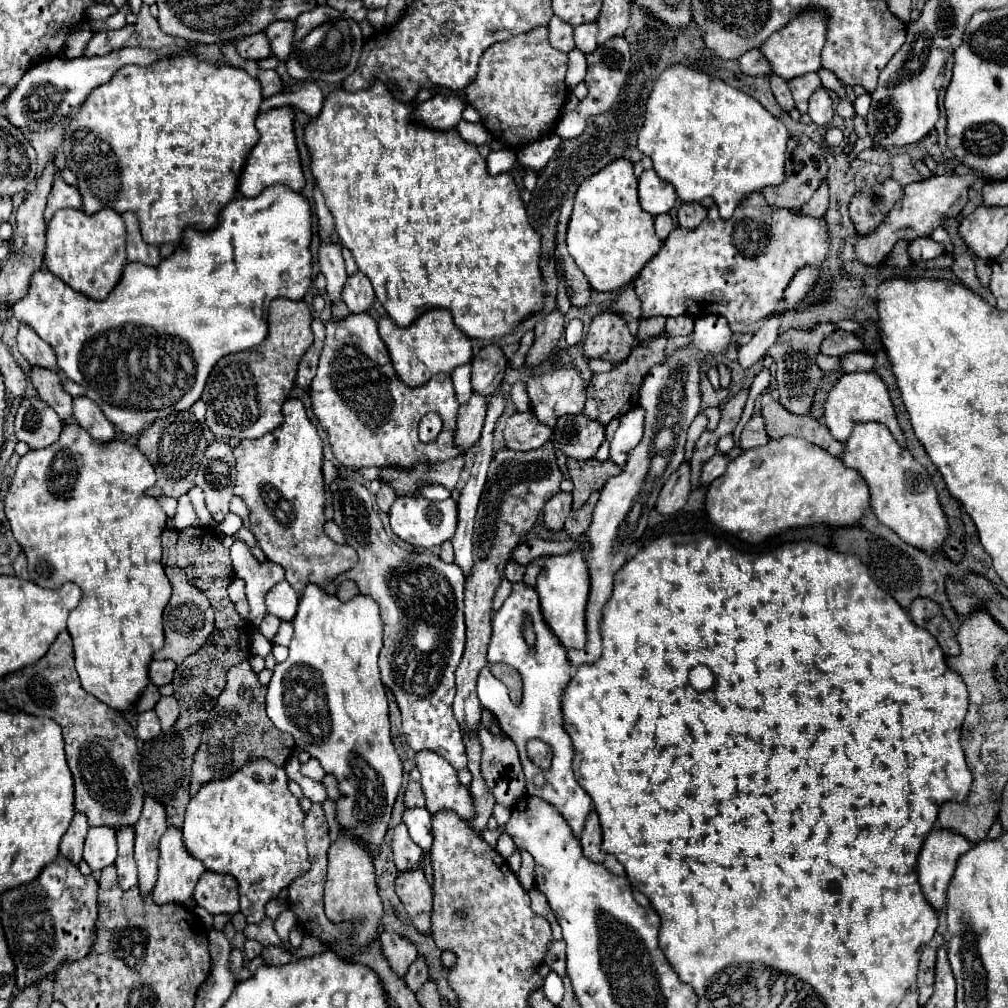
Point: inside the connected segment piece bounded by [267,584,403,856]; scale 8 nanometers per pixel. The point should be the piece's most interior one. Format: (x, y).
(328, 695)

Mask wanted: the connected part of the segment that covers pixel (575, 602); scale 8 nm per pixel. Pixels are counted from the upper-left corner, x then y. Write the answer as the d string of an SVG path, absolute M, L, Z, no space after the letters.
M587 544L583 548L565 554L565 556L549 556L545 560L545 566L541 568L537 576L535 590L539 594L539 606L541 606L541 616L555 634L555 638L561 642L563 648L575 648L581 650L587 642L585 636L585 606L587 606L587 596L589 596L589 574L587 566L583 560L583 552L589 550Z

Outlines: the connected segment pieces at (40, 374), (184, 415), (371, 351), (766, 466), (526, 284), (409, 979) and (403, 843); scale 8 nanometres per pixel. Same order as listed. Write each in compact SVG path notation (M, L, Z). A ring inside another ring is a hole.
M31 368L29 378L33 386L37 388L37 394L43 402L47 402L63 422L69 422L73 418L73 398L63 390L61 376L53 370L45 368Z
M191 410L171 414L151 424L151 428L143 430L139 436L139 448L149 458L157 472L157 484L147 490L149 496L171 496L179 500L189 488L195 486L195 474L199 468L199 460L205 454L207 440L205 440L205 426L195 420Z
M351 314L341 322L331 320L327 324L327 338L325 346L319 358L319 368L313 378L313 384L309 388L311 402L313 402L313 414L319 420L319 424L325 428L329 446L335 454L335 458L345 466L345 468L365 468L365 466L401 466L401 468L411 468L419 462L441 462L449 458L457 458L457 454L465 454L453 444L453 430L455 430L455 420L457 420L457 410L459 402L453 392L453 382L449 374L435 374L427 384L421 388L407 388L405 384L399 382L393 366L389 352L385 344L379 338L377 332L377 320L373 316L365 314ZM427 412L437 412L443 420L443 432L437 436L435 442L423 444L417 436L417 428L421 418Z
M781 438L769 440L765 446L745 450L725 470L725 474L707 486L705 512L713 526L727 534L733 534L745 542L761 544L771 536L777 536L789 528L803 528L813 524L831 526L853 526L869 510L869 488L857 470L849 470L839 458L827 450L803 440L803 438Z
M375 82L369 90L359 90L355 94L333 94L333 106L331 106L331 96L325 100L321 114L309 122L305 128L305 142L311 152L311 172L315 176L317 186L321 188L327 208L331 210L337 226L339 240L343 246L347 246L359 266L359 270L371 280L377 300L383 304L387 310L389 318L401 326L407 328L411 326L423 312L431 308L445 308L453 314L453 322L457 328L461 328L469 338L477 340L489 340L489 338L501 338L513 334L523 320L529 316L541 314L543 312L543 302L545 302L545 282L541 276L539 260L541 260L541 234L529 224L525 204L521 200L519 188L511 174L499 174L499 176L489 176L487 174L487 164L485 158L477 152L477 148L461 138L457 130L451 132L437 132L429 130L423 126L417 126L411 122L411 108L403 102L393 100L391 92L383 82Z
M419 956L419 958L411 964L411 968L409 968L409 972L407 972L407 976L405 976L405 984L409 986L411 992L417 992L417 990L427 982L427 978L429 978L427 962L425 962L425 958Z
M399 824L393 834L393 858L399 872L415 870L419 866L419 860L423 856L423 850L409 838L407 826Z

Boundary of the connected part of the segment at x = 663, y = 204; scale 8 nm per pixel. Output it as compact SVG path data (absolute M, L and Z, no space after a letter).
M645 170L639 178L639 202L641 208L653 216L665 214L675 206L677 194L673 184L661 180L655 170Z

